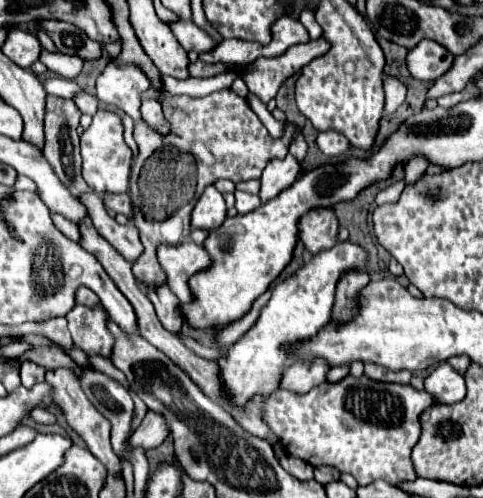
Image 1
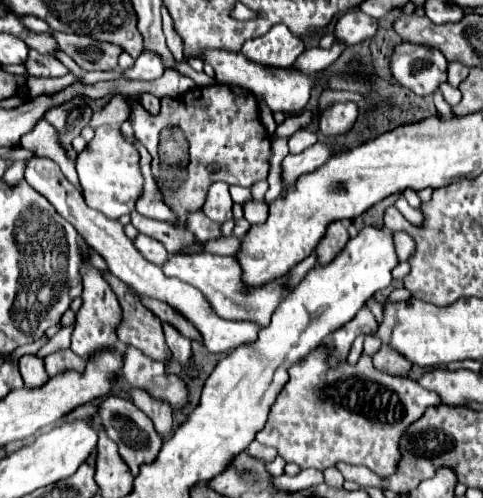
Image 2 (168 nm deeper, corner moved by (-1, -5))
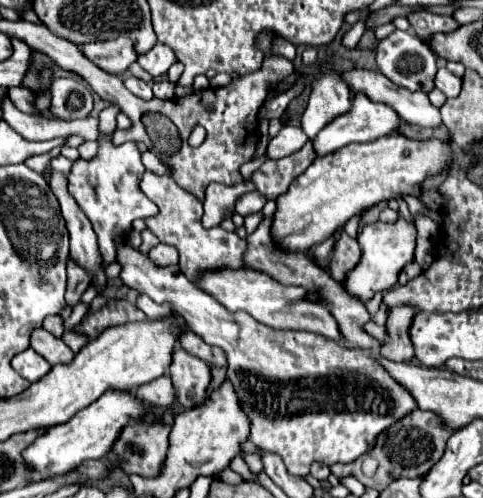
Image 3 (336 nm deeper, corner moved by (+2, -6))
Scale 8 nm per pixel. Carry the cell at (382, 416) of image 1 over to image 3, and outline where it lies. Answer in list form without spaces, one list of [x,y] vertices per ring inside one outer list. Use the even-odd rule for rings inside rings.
[[[127,242],[119,244],[117,262],[123,266],[119,278],[125,286],[149,296],[157,304],[169,304],[173,314],[183,318],[189,330],[197,332],[207,344],[219,346],[225,352],[229,362],[227,378],[235,386],[241,406],[251,418],[249,440],[257,448],[263,448],[263,452],[275,452],[277,456],[281,456],[287,470],[295,476],[309,474],[313,462],[331,466],[337,462],[347,464],[351,460],[357,460],[359,456],[371,452],[379,432],[387,430],[391,424],[417,408],[415,398],[397,380],[391,380],[391,374],[379,364],[379,360],[375,360],[363,350],[349,350],[341,342],[329,340],[313,332],[275,330],[253,320],[245,312],[231,314],[213,296],[189,282],[179,272],[179,266],[159,268],[151,264],[145,254],[131,248]]]

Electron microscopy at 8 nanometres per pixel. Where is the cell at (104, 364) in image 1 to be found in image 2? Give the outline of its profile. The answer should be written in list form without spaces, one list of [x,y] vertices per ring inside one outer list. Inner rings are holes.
[[[64,327],[62,331],[58,331],[40,351],[38,351],[38,357],[46,357],[48,351],[60,351],[62,347],[70,347],[70,335],[72,335],[74,327]]]

